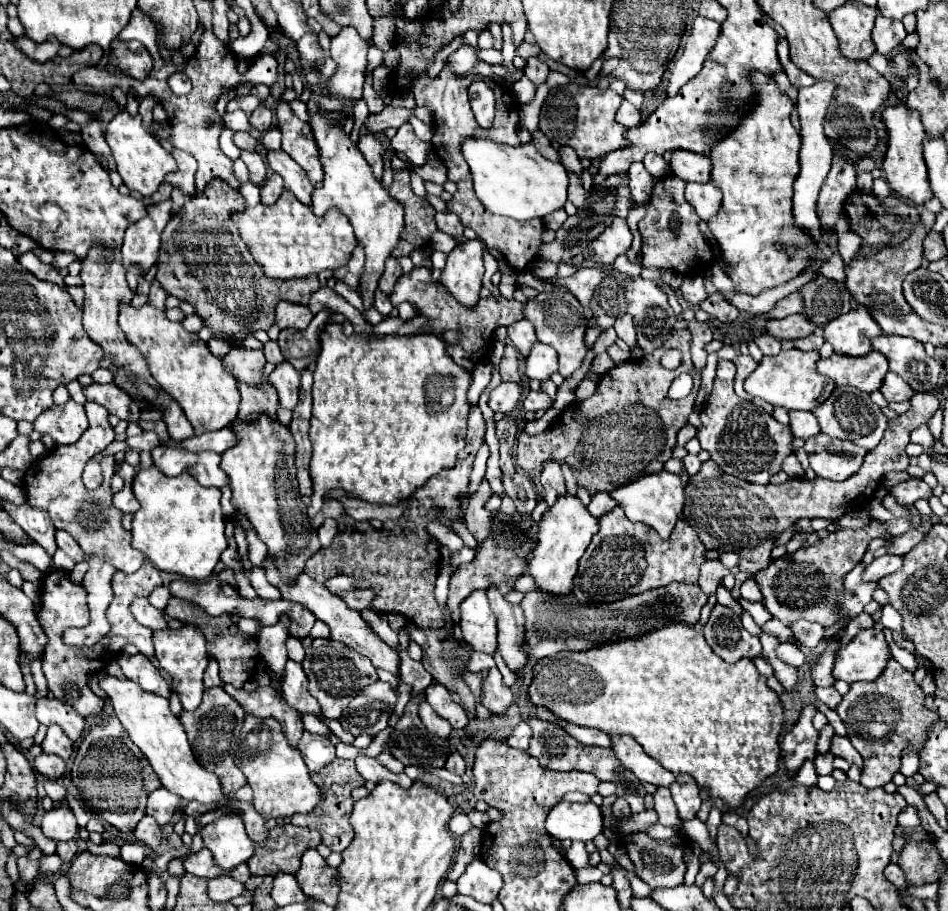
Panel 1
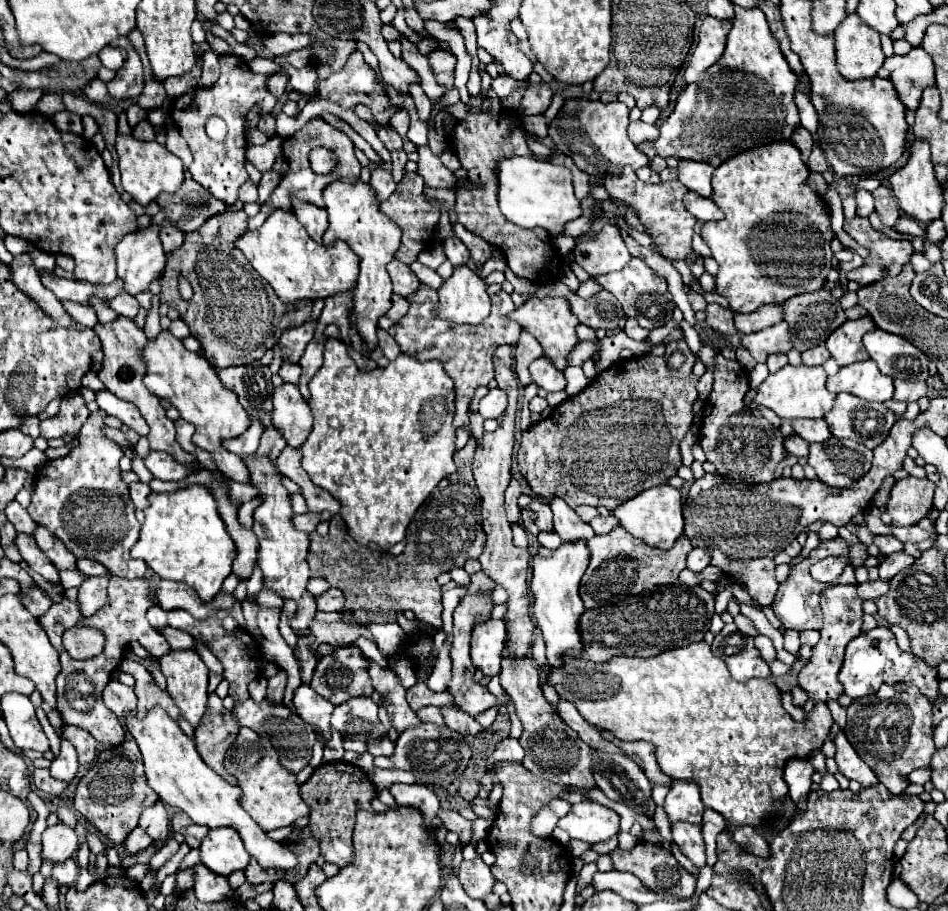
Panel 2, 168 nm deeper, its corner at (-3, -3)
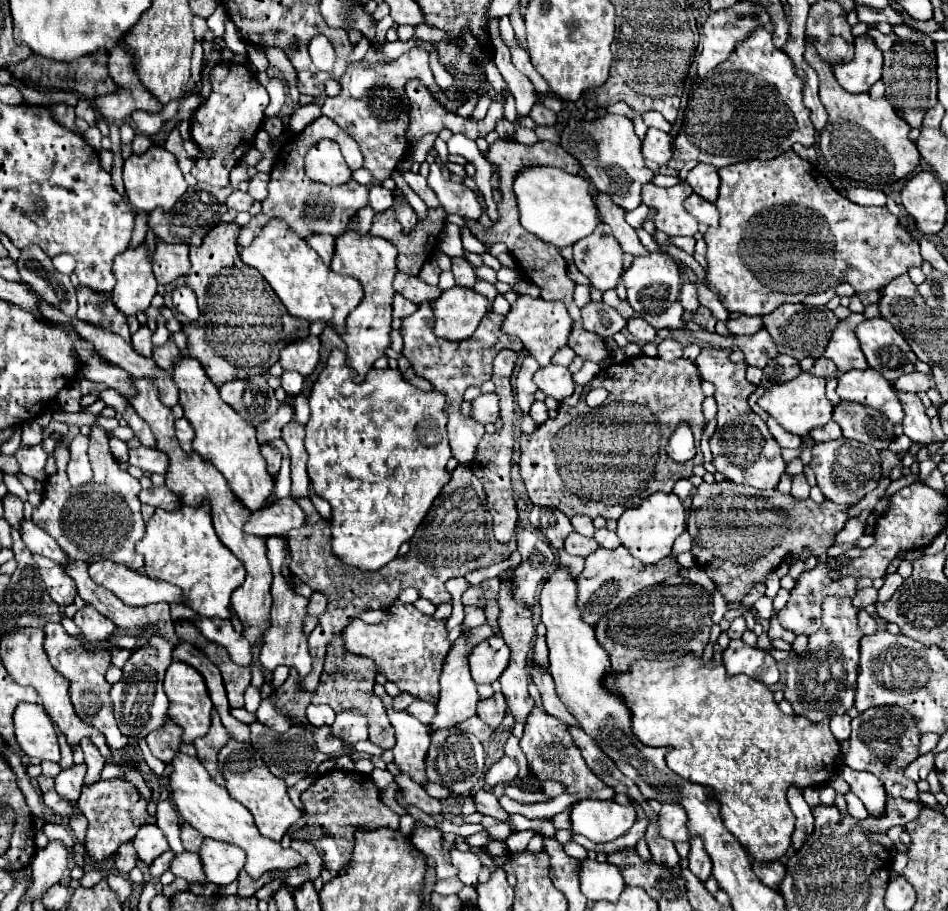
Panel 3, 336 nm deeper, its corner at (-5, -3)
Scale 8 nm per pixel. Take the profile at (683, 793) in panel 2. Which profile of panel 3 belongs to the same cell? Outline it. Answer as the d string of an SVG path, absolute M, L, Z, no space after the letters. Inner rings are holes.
M663 804L657 818L659 818L659 836L663 836L671 842L687 840L687 828L685 828L687 816L681 806Z

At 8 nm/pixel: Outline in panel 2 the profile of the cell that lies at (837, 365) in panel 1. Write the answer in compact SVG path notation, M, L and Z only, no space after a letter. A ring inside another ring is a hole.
M873 360L857 362L839 368L835 376L827 378L829 392L849 392L871 402L885 402L893 396L893 378L881 374Z

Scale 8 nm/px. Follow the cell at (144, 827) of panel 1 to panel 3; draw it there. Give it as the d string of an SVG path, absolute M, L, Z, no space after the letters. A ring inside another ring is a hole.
M125 842L117 856L115 856L115 868L121 872L121 874L127 874L131 868L135 868L137 864L137 858L135 858L135 848L133 848L133 842Z

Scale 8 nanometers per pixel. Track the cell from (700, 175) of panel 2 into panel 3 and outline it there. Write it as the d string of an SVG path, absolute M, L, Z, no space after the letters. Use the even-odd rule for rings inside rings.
M697 164L689 174L687 182L691 184L693 192L705 198L707 202L715 202L719 196L719 172L711 164Z

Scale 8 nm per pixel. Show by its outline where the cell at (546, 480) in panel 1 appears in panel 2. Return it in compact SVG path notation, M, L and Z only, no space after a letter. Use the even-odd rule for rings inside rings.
M559 496L551 498L549 506L553 510L553 528L561 536L563 542L573 542L573 540L581 540L581 538L589 540L595 536L593 528L589 524L585 524L563 498L559 498Z

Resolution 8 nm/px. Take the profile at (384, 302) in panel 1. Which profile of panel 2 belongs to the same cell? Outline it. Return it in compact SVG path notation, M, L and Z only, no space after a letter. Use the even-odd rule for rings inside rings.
M393 296L393 298L391 298L391 308L389 308L387 316L389 316L393 322L399 322L399 320L407 314L407 308L409 308L409 302L407 302L403 296Z

